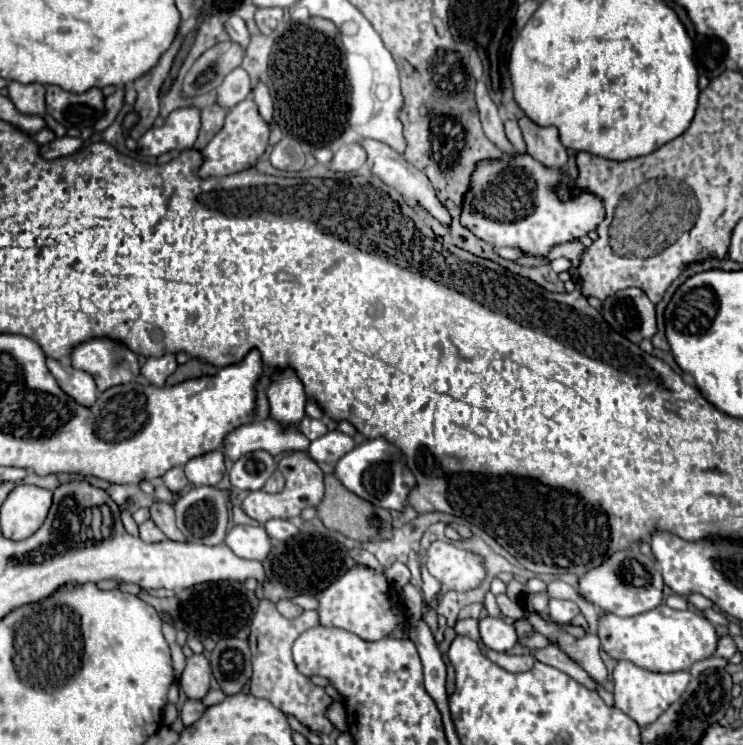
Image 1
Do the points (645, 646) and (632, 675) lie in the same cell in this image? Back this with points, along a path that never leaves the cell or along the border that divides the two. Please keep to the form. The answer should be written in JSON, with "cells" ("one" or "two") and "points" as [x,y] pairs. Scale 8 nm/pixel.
{"cells":"two","points":[[615,662],[629,660],[629,662],[633,662],[633,664],[653,672],[689,671]]}

